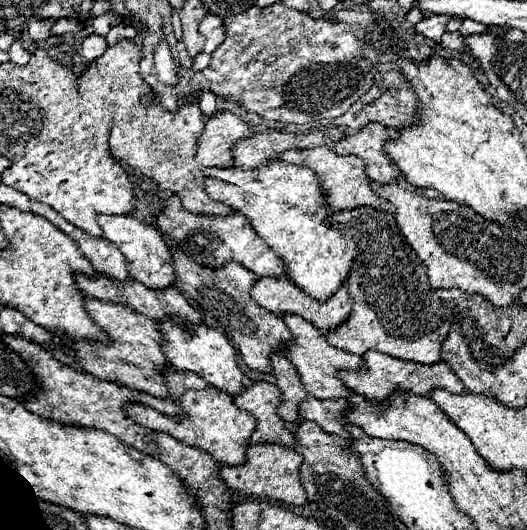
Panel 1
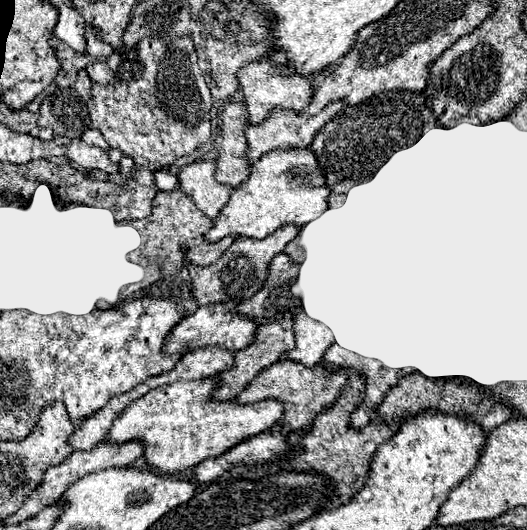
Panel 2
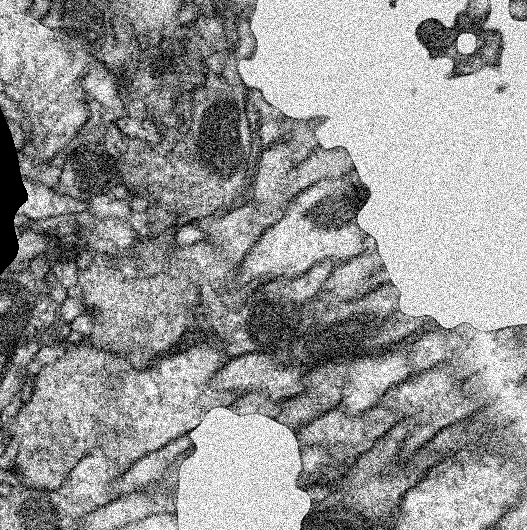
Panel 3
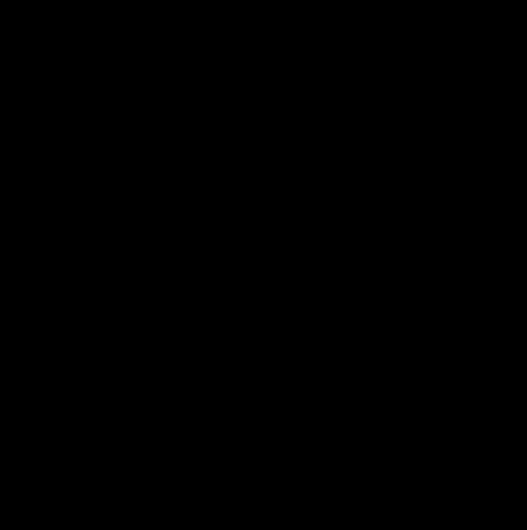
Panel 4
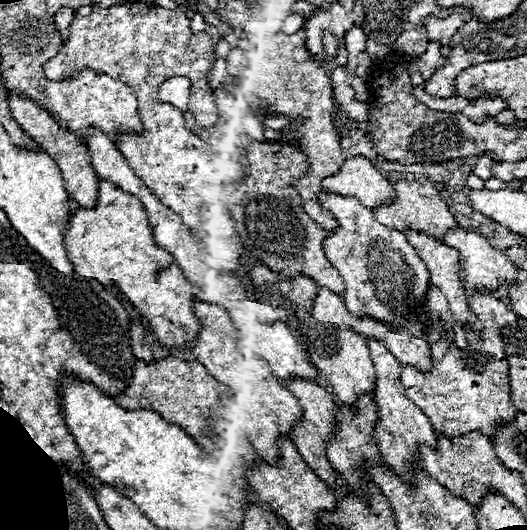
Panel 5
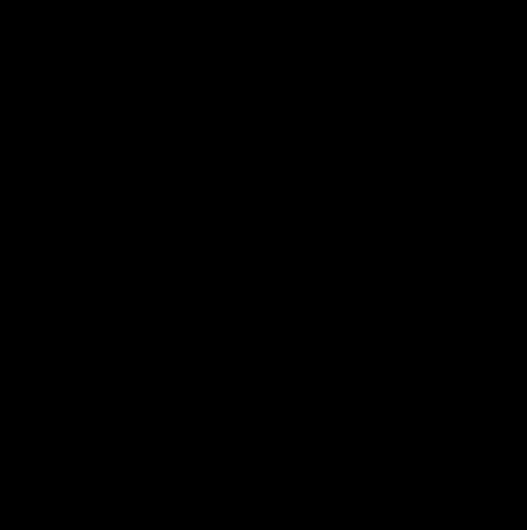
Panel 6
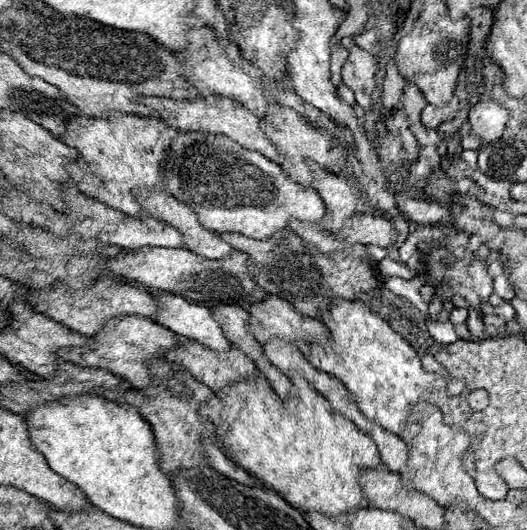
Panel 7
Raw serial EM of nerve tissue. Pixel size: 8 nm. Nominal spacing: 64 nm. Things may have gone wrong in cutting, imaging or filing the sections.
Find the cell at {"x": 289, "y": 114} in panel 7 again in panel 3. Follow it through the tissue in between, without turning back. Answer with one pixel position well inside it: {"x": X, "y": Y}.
{"x": 271, "y": 202}

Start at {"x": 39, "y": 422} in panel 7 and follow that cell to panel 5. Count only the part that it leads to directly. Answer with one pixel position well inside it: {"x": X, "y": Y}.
{"x": 154, "y": 465}

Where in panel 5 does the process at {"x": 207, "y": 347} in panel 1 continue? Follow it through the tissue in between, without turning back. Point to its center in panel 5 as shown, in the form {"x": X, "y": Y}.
{"x": 287, "y": 361}

